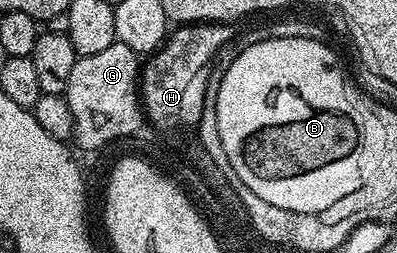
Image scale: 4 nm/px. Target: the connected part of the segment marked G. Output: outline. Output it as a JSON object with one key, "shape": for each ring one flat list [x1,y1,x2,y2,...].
{"shape":[[115,42,108,46,108,50,100,50,100,54,79,56,72,66,72,74,68,74,68,82,64,99,71,108,74,119,73,143,78,143,82,148,102,148,113,140,122,140,134,131,143,127,138,121,138,110,134,103,134,92,140,88,140,56,128,46]]}

